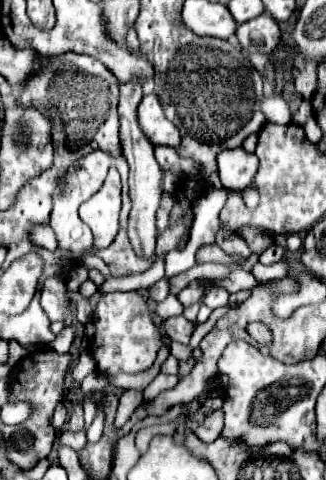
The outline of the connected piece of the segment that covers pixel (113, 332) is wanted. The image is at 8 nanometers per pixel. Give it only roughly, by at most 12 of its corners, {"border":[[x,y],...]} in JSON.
{"border":[[138,292],[100,296],[90,354],[106,378],[152,366],[162,332]]}

